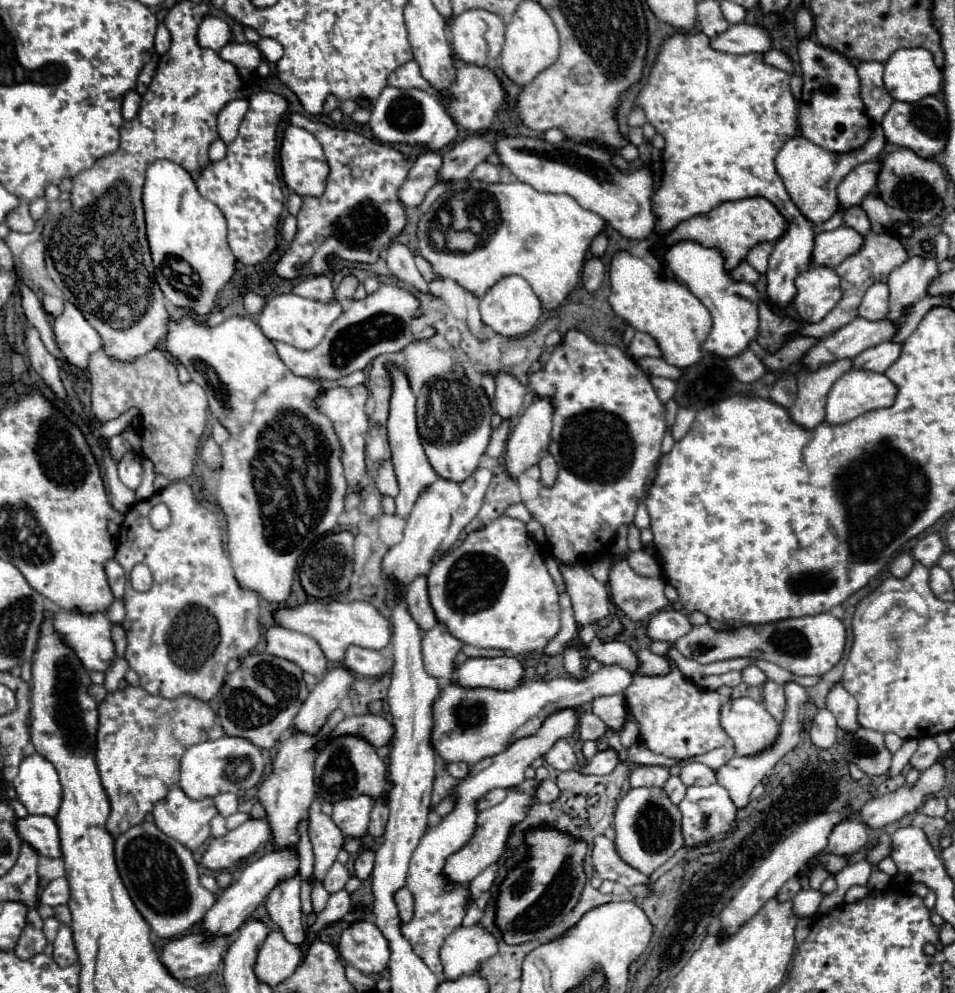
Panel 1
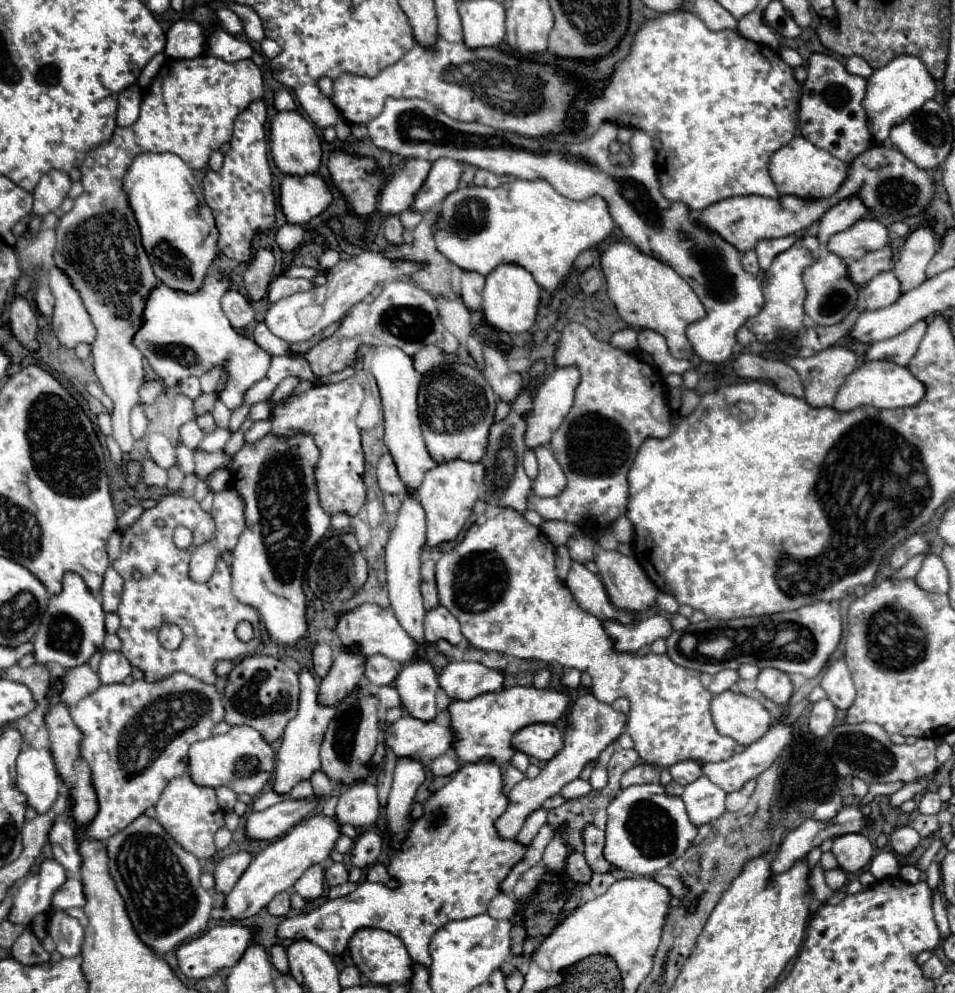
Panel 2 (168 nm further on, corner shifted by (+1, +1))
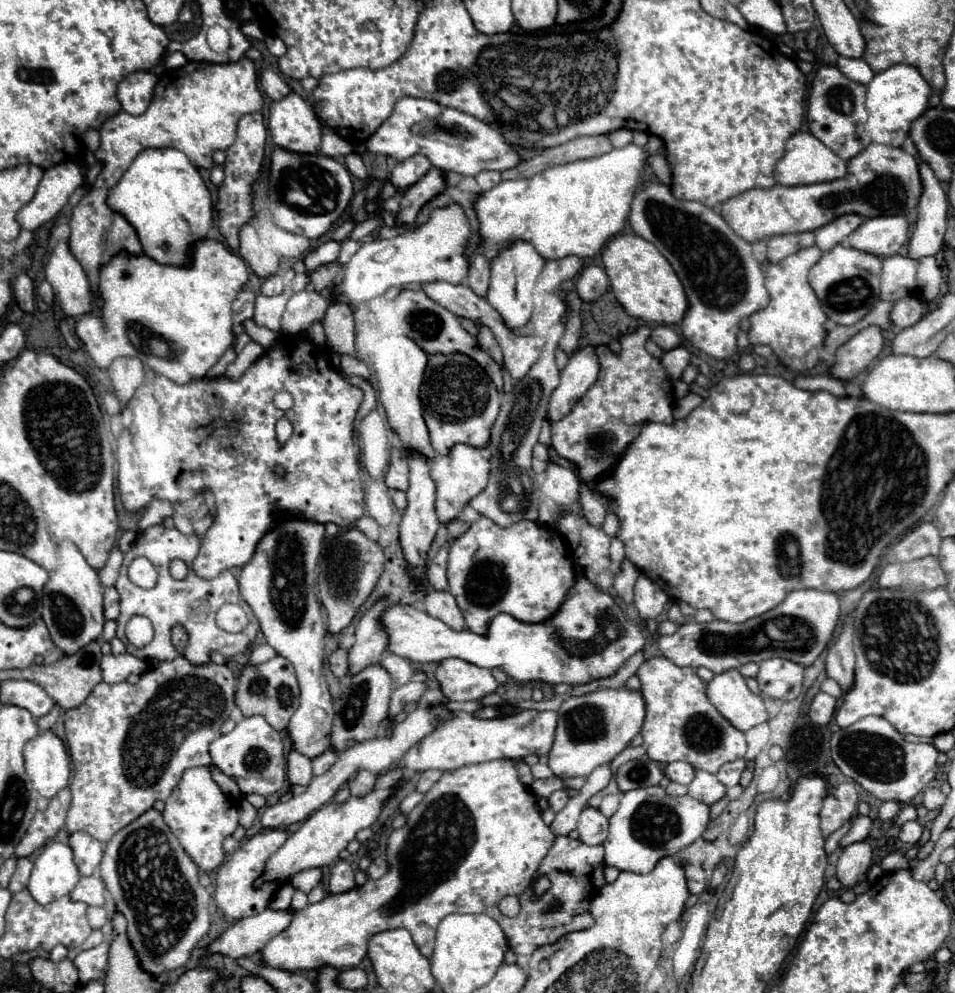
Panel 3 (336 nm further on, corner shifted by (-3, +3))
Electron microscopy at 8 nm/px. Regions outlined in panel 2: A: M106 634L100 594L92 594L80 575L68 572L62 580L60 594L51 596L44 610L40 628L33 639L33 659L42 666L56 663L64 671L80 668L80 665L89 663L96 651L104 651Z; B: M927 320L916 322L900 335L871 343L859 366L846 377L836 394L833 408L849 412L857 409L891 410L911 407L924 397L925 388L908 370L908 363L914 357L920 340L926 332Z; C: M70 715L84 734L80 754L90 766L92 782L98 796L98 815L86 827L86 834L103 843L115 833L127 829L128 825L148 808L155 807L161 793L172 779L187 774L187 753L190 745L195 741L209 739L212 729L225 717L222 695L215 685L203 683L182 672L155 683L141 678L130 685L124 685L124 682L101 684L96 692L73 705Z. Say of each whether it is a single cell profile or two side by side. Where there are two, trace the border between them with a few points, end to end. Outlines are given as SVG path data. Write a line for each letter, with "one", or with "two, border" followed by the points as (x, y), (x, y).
A: one
B: two, border (861, 361), (882, 359), (906, 366)
C: one

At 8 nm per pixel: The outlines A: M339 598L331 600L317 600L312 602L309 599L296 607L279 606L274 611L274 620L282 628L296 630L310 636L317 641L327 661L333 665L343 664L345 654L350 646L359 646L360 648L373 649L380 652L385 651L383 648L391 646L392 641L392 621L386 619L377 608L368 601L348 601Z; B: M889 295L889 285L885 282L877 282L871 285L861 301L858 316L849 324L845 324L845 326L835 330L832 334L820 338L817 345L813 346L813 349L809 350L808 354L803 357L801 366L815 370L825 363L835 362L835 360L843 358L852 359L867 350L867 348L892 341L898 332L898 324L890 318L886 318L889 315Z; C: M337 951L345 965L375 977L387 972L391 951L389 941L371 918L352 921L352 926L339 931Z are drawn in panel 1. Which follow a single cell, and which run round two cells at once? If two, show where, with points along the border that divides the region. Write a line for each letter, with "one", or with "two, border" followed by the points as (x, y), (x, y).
A: one
B: two, border (858, 315), (870, 320), (885, 318)
C: one

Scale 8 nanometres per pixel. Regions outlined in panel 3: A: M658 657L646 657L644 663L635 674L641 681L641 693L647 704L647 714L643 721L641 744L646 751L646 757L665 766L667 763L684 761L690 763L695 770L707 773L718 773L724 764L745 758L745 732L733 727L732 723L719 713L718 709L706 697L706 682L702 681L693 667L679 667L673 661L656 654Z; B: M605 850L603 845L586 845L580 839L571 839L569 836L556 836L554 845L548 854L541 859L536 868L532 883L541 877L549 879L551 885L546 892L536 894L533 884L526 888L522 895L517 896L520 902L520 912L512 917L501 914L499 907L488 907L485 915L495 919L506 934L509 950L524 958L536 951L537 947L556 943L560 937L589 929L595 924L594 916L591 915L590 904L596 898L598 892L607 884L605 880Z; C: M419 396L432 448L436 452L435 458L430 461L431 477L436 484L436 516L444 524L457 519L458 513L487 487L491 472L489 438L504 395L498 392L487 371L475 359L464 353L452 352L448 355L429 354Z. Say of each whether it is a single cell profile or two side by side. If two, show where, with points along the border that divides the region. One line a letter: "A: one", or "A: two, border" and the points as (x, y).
A: one
B: one
C: two, border (487, 446), (473, 446), (462, 442), (455, 444), (445, 454), (436, 454)

